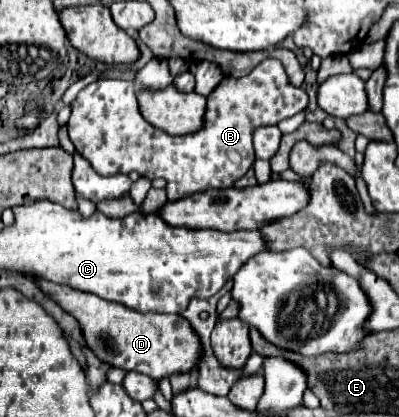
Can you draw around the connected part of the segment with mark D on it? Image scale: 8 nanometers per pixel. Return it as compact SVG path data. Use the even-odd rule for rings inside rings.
M35 280L35 284L79 322L87 348L91 348L91 352L101 362L107 362L113 368L135 370L153 380L161 380L163 376L181 374L199 364L201 342L191 324L179 314L139 314L135 310L127 310L127 306L119 306L117 302L107 302L95 294L71 290L71 286L39 280Z

